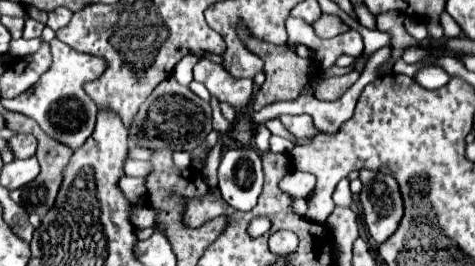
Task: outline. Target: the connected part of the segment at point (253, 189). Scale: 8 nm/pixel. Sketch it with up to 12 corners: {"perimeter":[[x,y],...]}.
{"perimeter":[[230,147],[218,167],[228,205],[250,211],[264,171],[254,147]]}

